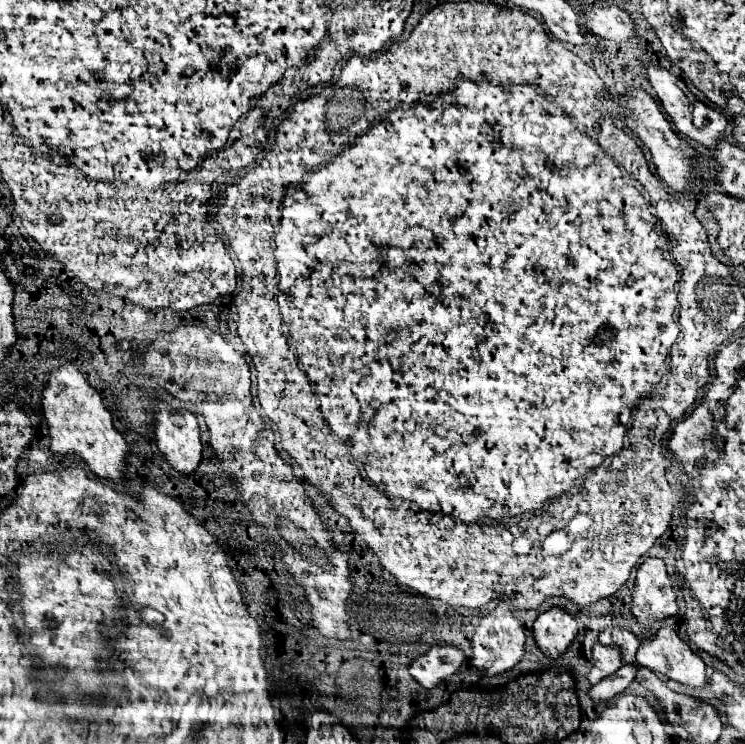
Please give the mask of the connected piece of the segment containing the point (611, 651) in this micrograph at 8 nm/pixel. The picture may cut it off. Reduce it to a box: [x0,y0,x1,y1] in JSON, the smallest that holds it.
[587,642,623,684]

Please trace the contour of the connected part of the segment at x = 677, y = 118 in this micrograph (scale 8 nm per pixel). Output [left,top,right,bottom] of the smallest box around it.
[645,64,729,148]

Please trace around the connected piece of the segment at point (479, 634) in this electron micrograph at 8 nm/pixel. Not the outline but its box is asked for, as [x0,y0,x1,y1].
[471,602,525,676]

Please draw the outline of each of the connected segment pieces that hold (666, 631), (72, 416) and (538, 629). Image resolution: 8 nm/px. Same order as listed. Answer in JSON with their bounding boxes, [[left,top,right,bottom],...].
[[637,626,707,686],[41,362,129,482],[533,606,577,658]]

